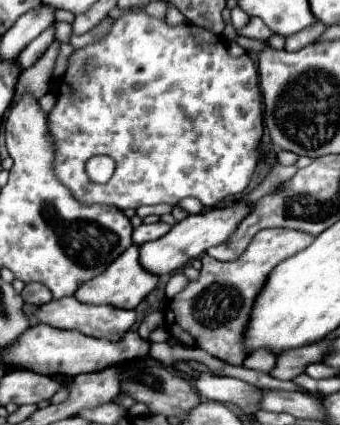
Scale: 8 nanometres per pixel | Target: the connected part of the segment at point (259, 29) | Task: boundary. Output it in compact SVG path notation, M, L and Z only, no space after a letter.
M253 17L251 21L249 21L249 25L247 27L243 27L241 31L237 31L239 35L243 35L243 37L251 37L251 39L261 39L261 41L267 41L269 37L273 37L275 33L273 31L269 31L269 27L265 27L263 23L261 23L261 19L257 19L257 17Z

